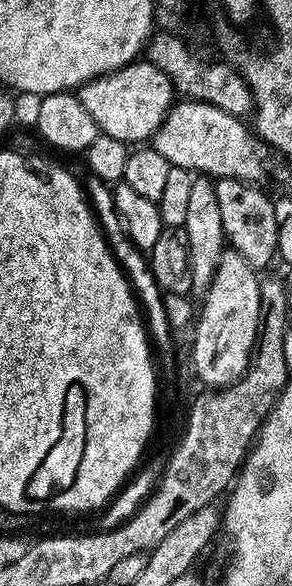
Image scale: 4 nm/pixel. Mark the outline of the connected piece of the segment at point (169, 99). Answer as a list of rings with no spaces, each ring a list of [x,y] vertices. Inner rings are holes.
[[[136,60],[114,74],[103,74],[89,80],[78,87],[77,93],[89,116],[97,120],[100,134],[128,144],[143,144],[146,138],[147,141],[154,139],[177,98],[175,85],[169,76],[146,60]]]

